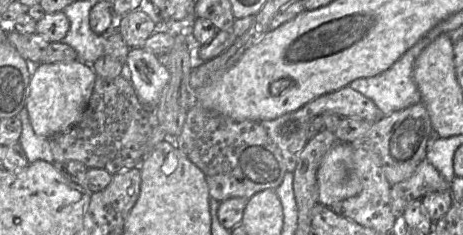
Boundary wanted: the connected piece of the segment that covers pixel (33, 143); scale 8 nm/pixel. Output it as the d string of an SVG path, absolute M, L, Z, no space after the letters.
M26 107L19 112L18 117L22 124L19 144L25 152L28 162L43 160L51 164L55 163L49 138L42 138L35 134Z

